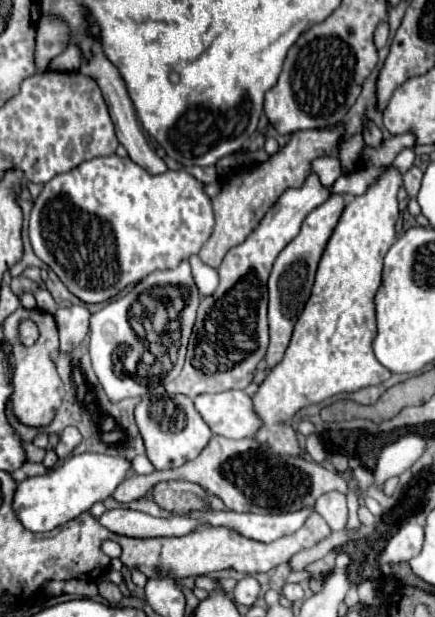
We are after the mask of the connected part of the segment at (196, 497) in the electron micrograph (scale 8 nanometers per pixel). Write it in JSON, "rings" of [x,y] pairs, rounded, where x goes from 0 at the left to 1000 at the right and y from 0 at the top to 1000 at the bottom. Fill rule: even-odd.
{"rings":[[[366,781],[352,794],[347,794],[356,814],[389,827],[389,830],[407,830],[407,827],[467,827],[476,820],[490,817],[490,823],[508,827],[513,814],[503,807],[471,801],[462,788],[439,784],[439,781]]]}

